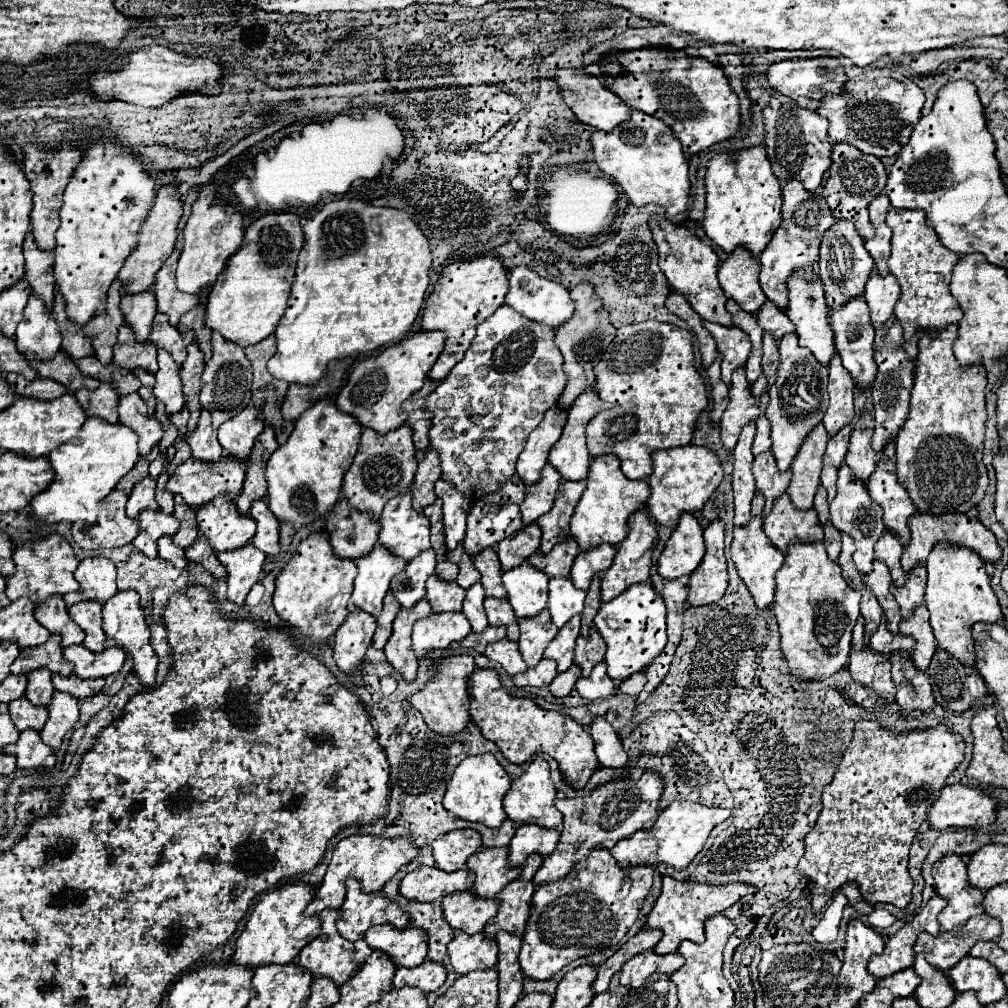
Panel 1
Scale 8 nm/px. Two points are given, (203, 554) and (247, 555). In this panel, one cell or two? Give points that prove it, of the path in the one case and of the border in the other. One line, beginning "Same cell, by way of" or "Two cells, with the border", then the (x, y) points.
Two cells, with the border (216, 554), (219, 563), (221, 563), (221, 565), (223, 565), (223, 567), (226, 569), (226, 579)

